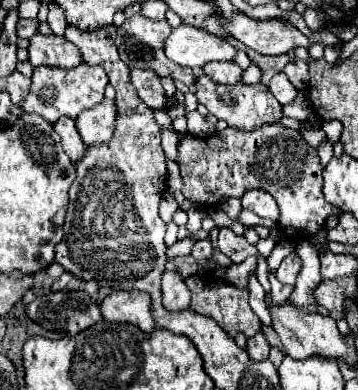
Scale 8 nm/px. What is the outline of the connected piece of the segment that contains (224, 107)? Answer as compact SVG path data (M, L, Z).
M204 73L198 75L198 79L192 85L194 95L198 97L198 103L202 103L216 119L224 119L230 127L238 127L238 129L256 129L260 125L266 123L274 123L282 117L282 107L280 103L274 99L274 95L268 91L266 85L258 83L258 85L244 85L244 83L236 83L236 85L218 85L214 81L210 81Z

